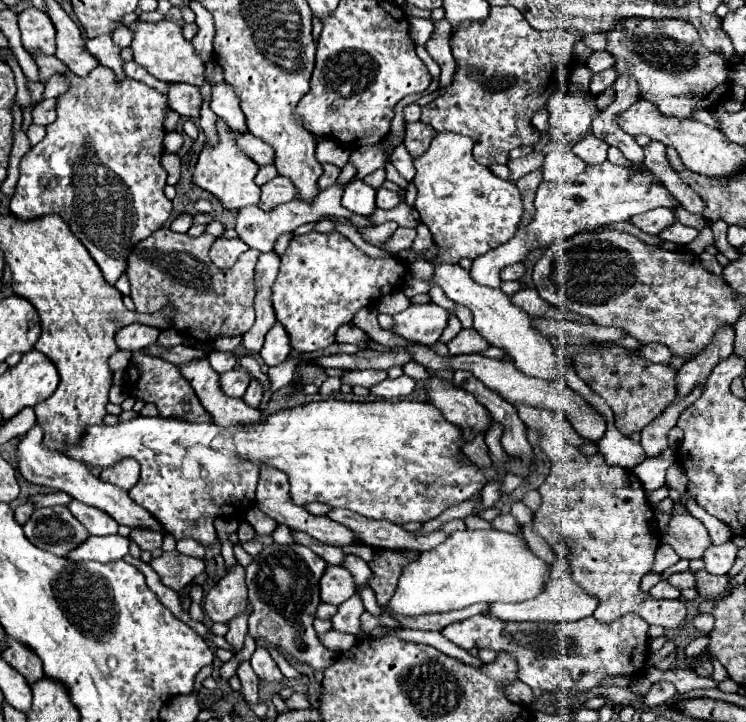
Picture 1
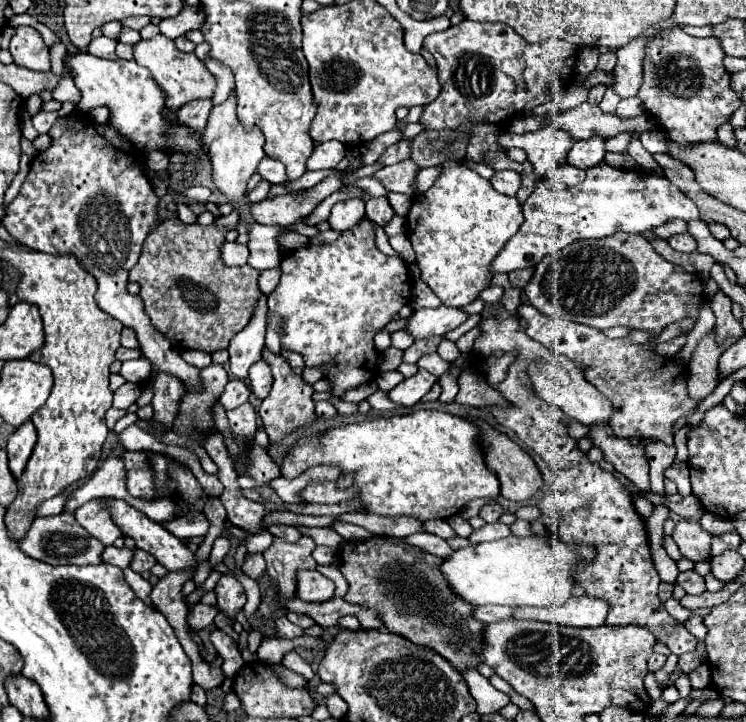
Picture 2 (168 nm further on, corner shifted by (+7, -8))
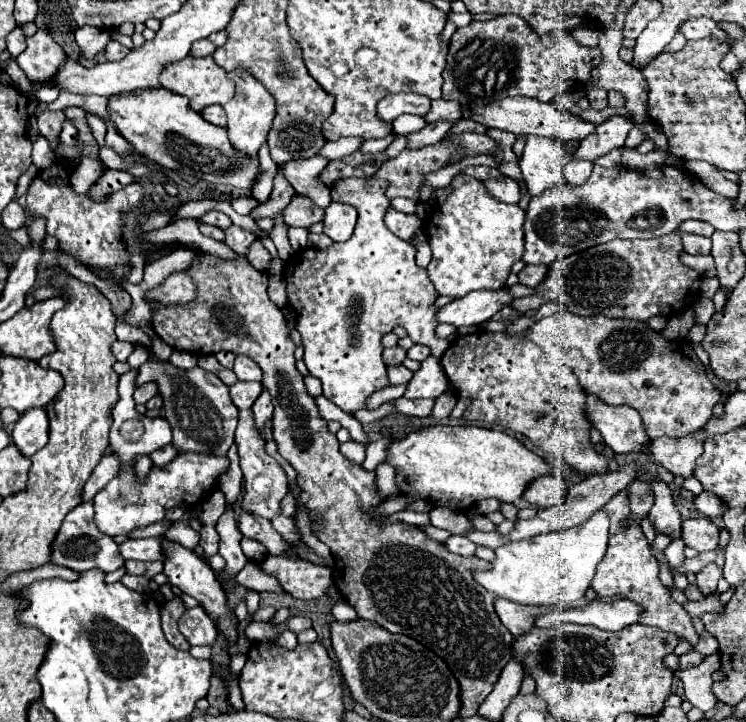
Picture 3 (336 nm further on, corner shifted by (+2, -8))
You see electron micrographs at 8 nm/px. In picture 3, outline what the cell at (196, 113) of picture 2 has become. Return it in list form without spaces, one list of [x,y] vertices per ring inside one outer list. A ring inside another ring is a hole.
[[[208,106],[202,112],[202,118],[214,126],[226,126],[226,112],[222,106]]]

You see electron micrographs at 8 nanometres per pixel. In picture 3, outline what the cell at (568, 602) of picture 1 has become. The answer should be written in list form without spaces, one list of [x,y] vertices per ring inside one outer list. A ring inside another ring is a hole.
[[[624,598],[616,602],[590,602],[584,608],[574,608],[568,612],[548,612],[540,616],[534,622],[534,626],[550,628],[558,626],[560,622],[574,622],[574,624],[590,624],[602,630],[622,630],[630,624],[638,624],[640,616],[642,606]]]

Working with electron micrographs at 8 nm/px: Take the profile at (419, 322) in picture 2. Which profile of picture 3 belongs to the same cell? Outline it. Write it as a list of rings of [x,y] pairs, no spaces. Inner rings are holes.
[[[506,288],[490,292],[470,292],[462,300],[452,300],[438,312],[438,322],[452,326],[478,326],[490,320],[496,312],[512,302],[512,294]]]

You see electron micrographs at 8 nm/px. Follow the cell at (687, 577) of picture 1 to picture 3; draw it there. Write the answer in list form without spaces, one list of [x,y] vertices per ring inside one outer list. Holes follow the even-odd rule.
[[[714,562],[704,566],[698,574],[696,574],[696,582],[702,590],[702,594],[710,594],[710,592],[716,592],[716,584],[718,580],[722,578],[722,568],[718,568]]]

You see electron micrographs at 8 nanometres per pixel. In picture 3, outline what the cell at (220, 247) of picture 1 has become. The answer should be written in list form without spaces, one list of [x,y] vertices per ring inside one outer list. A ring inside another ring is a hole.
[[[256,240],[256,242],[250,246],[250,252],[248,252],[248,262],[250,262],[254,268],[258,268],[260,272],[268,272],[270,260],[272,260],[270,252],[262,246],[262,242],[260,242],[260,240]]]

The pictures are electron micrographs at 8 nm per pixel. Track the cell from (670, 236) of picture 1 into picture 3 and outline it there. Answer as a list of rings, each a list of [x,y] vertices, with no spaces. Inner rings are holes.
[[[682,234],[682,242],[684,242],[684,250],[688,254],[710,254],[710,238],[704,236],[696,236],[696,234]]]

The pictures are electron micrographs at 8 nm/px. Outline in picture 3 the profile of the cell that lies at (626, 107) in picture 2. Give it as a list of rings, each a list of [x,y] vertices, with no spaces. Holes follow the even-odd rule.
[[[612,116],[604,124],[596,126],[596,132],[586,136],[580,142],[580,148],[576,150],[576,160],[588,160],[594,162],[596,158],[608,154],[614,148],[622,148],[628,132],[634,128],[634,124],[624,116]]]

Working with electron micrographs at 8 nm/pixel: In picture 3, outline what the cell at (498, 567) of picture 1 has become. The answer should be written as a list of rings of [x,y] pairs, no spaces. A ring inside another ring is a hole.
[[[604,510],[594,512],[590,520],[580,526],[538,534],[520,542],[506,542],[496,550],[496,560],[490,572],[474,572],[474,580],[486,590],[500,598],[532,604],[532,606],[554,606],[572,604],[586,594],[594,578],[596,566],[606,554],[608,546],[608,514]]]

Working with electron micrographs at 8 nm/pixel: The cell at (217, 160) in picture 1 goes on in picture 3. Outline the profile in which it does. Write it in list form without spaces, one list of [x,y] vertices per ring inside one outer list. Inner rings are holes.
[[[238,68],[238,70],[232,70],[228,76],[236,82],[236,96],[224,106],[224,110],[228,114],[226,130],[228,130],[232,146],[238,152],[246,152],[248,156],[254,156],[260,150],[260,146],[266,142],[268,130],[276,116],[276,102],[266,92],[266,88],[258,80],[254,80],[254,76],[250,76],[250,72]]]

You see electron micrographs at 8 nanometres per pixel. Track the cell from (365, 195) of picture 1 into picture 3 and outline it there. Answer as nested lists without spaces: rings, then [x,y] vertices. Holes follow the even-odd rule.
[[[332,202],[326,208],[324,234],[330,236],[334,242],[346,242],[354,232],[354,224],[356,224],[356,208],[338,202]]]

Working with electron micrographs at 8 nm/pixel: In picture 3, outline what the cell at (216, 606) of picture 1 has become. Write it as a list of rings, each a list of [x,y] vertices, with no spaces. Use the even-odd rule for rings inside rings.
[[[188,608],[178,622],[178,630],[190,646],[210,646],[218,636],[212,618],[202,608]]]

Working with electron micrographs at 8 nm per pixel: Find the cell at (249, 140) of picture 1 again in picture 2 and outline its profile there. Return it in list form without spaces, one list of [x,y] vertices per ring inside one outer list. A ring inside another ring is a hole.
[[[263,158],[261,160],[261,166],[257,170],[265,180],[273,182],[273,184],[281,184],[281,182],[287,182],[287,176],[285,176],[285,166],[273,158]]]

